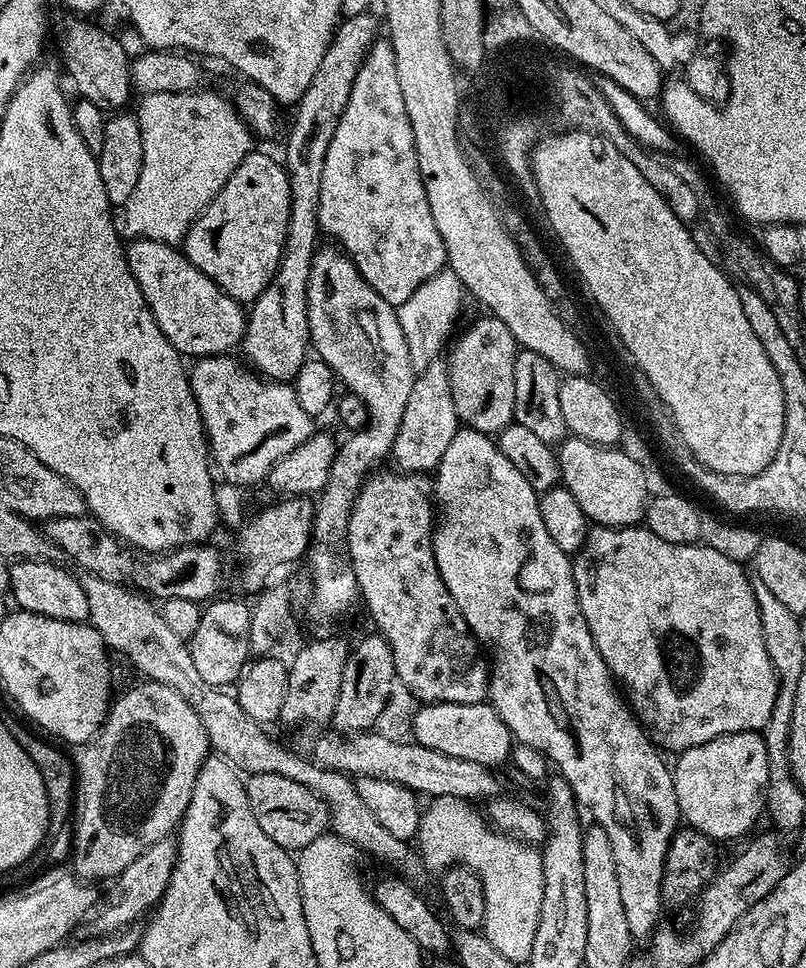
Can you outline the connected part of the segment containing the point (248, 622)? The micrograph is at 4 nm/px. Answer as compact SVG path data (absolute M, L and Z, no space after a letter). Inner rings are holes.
M215 600L204 608L202 622L192 635L190 647L194 667L198 670L202 682L206 682L211 688L227 689L239 681L250 660L248 652L250 653L252 648L252 613L249 605L244 605L240 600Z

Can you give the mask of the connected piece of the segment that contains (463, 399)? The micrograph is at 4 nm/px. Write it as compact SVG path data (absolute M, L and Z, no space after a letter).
M487 319L478 321L453 352L450 383L461 425L470 427L475 432L498 434L514 420L518 345L501 320Z

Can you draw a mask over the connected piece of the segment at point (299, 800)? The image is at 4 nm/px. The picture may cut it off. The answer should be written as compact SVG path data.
M251 774L247 777L244 789L258 826L262 826L263 832L290 854L299 853L301 848L310 846L314 838L325 835L327 828L324 827L328 820L330 824L328 806L306 786L282 774Z

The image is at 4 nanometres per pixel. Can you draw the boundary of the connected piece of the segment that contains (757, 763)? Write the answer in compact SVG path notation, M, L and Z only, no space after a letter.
M735 732L729 736L715 736L710 742L687 748L675 757L672 768L674 794L678 798L680 815L691 827L709 838L736 836L756 814L756 803L761 803L762 793L769 783L768 748L760 732Z

